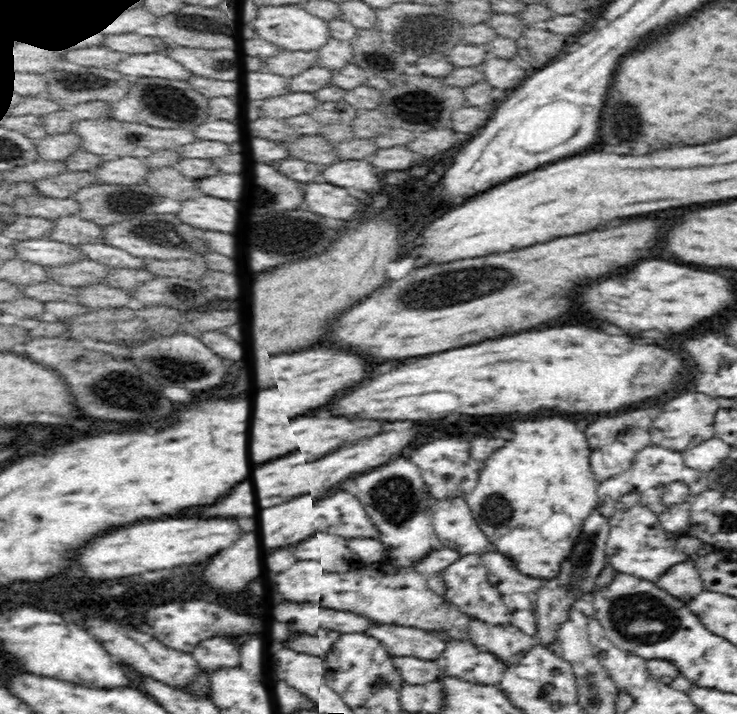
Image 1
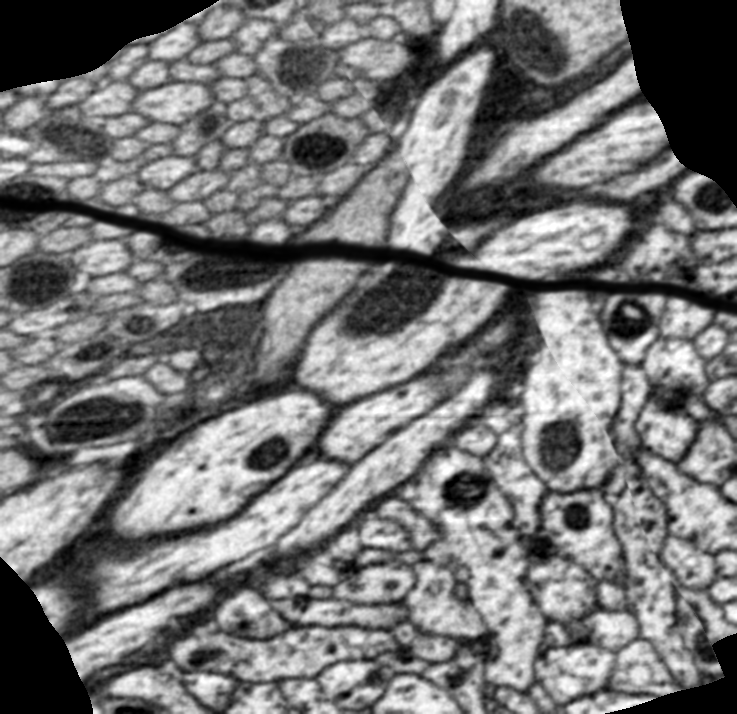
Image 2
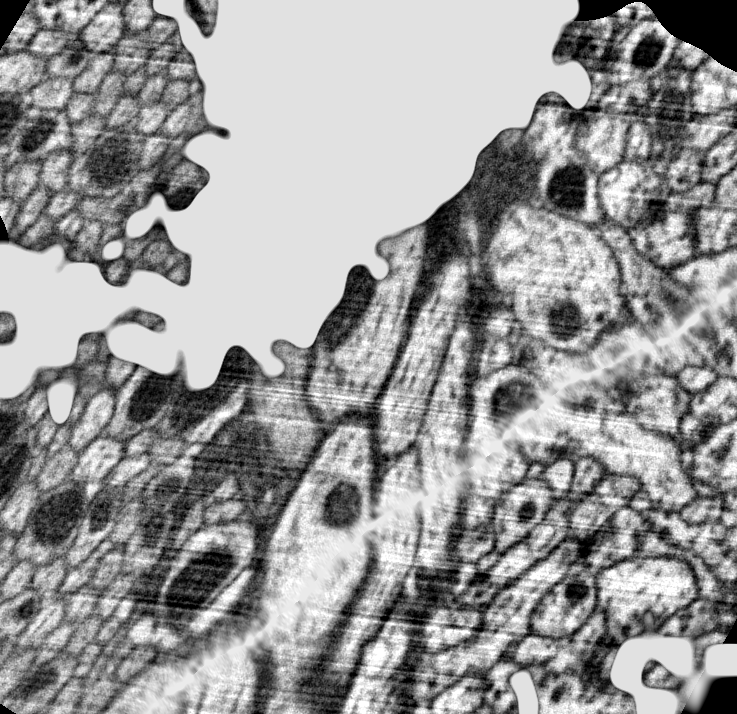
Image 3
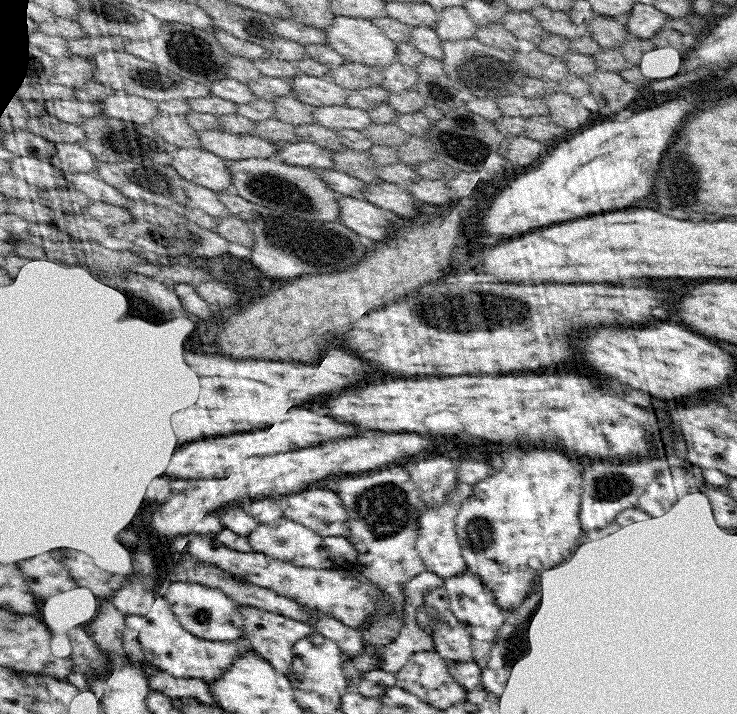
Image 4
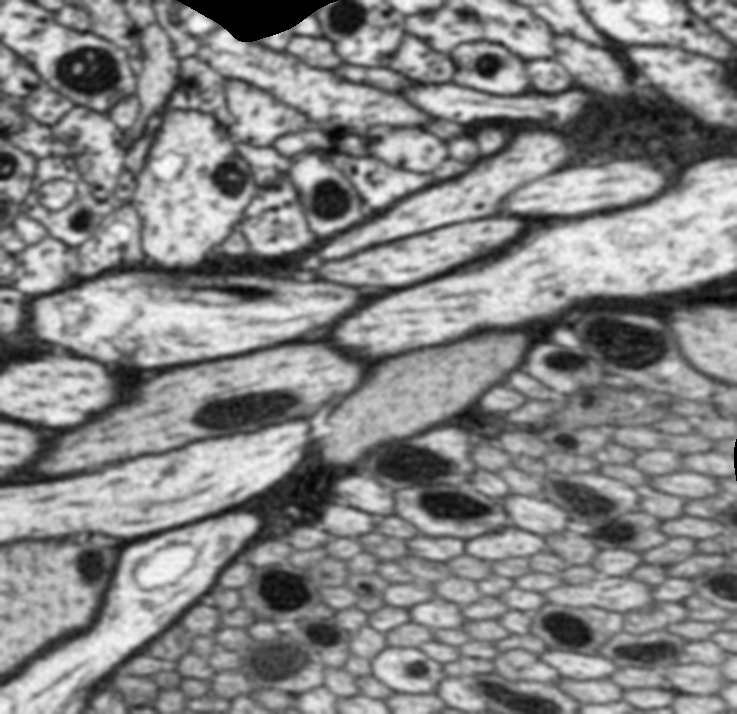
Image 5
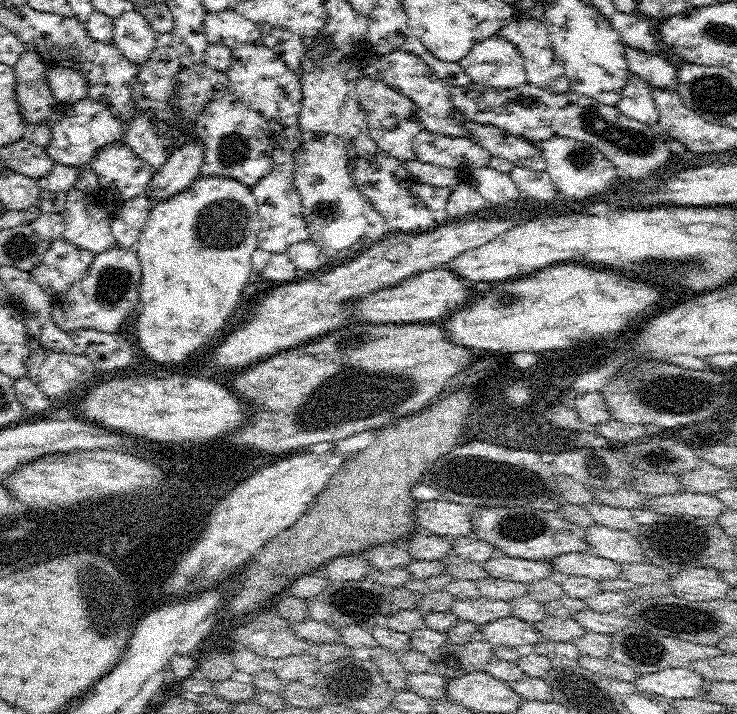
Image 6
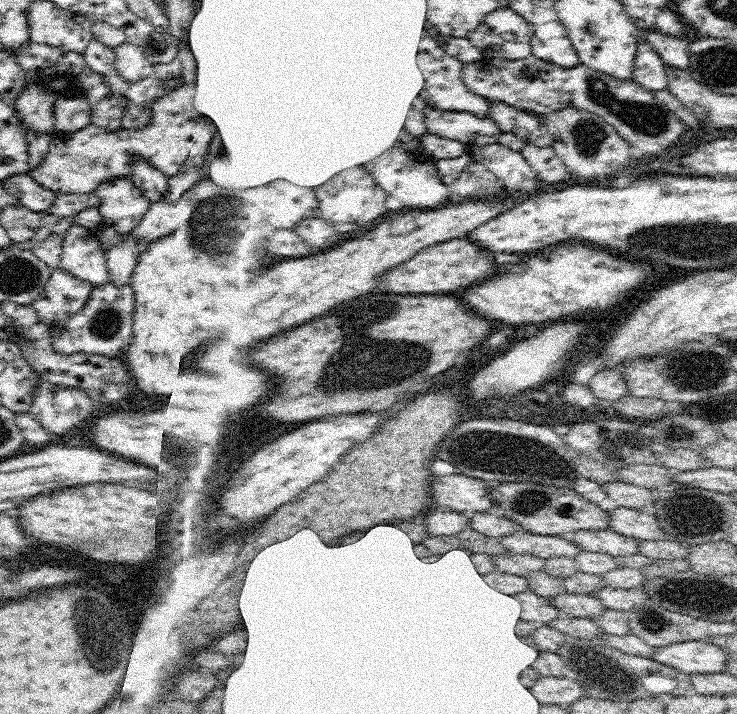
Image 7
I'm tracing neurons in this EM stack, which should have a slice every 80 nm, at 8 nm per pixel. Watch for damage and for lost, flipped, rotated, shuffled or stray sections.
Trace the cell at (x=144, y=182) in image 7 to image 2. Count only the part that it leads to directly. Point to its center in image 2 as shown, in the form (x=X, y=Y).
(x=697, y=511)

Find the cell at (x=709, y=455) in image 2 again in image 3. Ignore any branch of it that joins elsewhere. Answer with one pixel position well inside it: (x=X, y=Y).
(x=718, y=229)

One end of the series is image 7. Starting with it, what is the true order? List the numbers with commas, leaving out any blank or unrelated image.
7, 6, 2, 3, 4, 1, 5

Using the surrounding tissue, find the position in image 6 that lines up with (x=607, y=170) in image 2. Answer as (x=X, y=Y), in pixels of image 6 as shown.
(x=73, y=453)

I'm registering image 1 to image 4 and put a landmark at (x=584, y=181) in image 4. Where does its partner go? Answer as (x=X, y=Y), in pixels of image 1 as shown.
(x=524, y=136)

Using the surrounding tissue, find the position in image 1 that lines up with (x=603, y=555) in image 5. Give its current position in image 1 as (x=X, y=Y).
(x=150, y=181)

